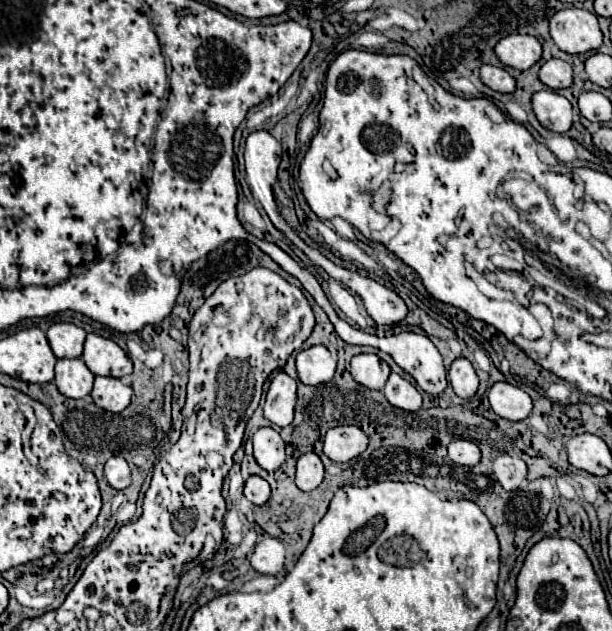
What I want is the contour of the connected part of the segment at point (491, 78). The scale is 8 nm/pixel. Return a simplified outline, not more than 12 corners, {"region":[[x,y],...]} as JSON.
{"region":[[483,64],[481,82],[491,90],[515,90],[507,70]]}

